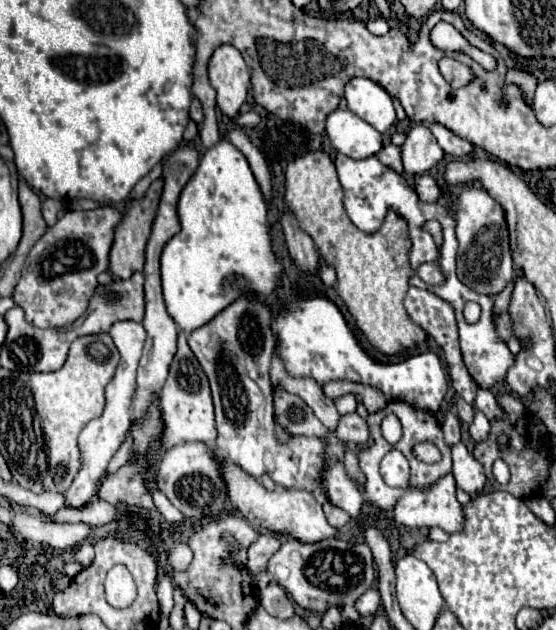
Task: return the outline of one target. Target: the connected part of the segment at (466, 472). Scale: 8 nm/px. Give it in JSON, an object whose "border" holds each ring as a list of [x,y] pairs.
{"border":[[[459,442],[453,446],[453,476],[459,488],[463,488],[469,496],[477,496],[485,486],[483,466],[467,452],[467,448]]]}

